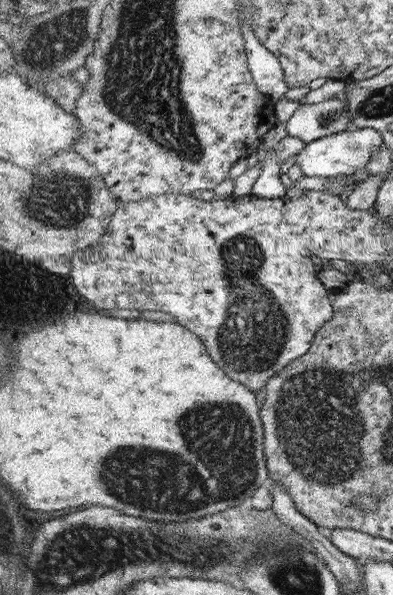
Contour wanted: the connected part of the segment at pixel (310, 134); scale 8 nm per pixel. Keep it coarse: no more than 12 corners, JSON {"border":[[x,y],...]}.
{"border":[[339,95],[300,104],[287,136],[307,144],[352,129]]}

